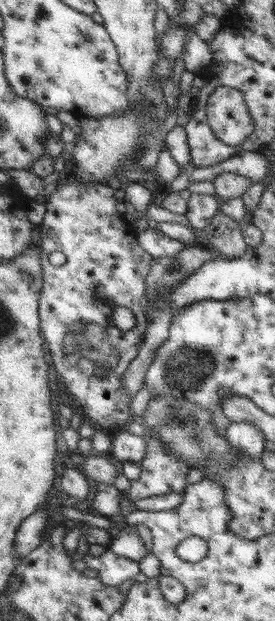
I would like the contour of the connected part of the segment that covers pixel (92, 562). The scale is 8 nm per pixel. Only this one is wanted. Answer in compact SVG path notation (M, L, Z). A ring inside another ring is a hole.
M110 549L97 557L86 554L84 563L86 567L97 571L98 578L110 586L118 586L130 579L134 581L141 571L140 562L116 555L116 552Z

